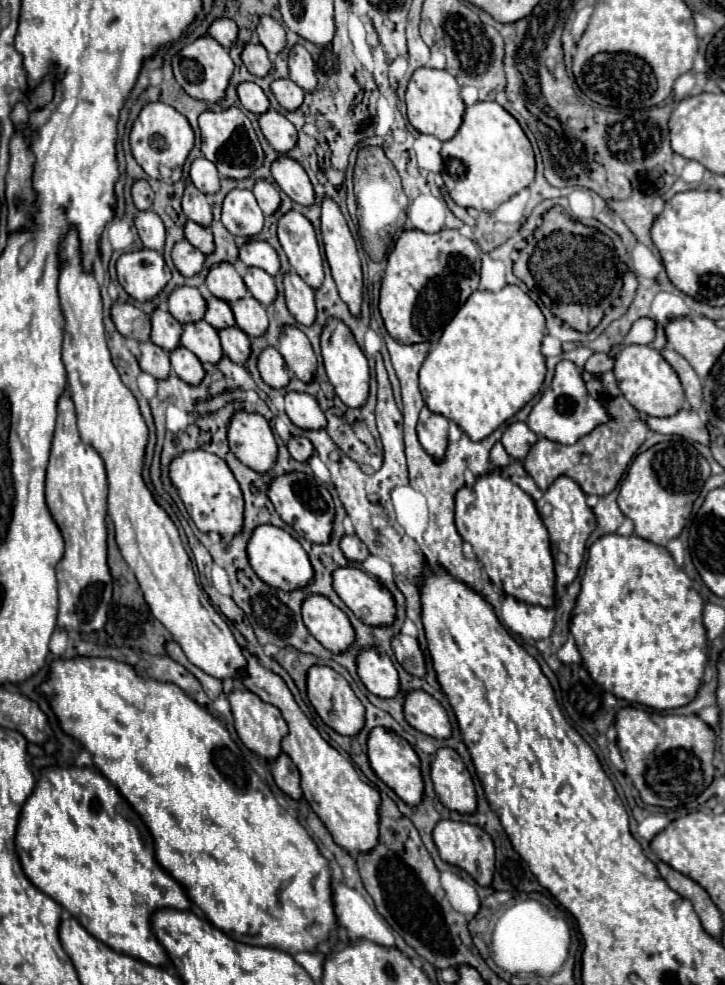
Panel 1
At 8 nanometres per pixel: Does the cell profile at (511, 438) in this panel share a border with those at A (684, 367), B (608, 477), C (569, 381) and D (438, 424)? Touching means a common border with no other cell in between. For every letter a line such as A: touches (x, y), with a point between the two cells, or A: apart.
A: apart
B: touches (529, 450)
C: touches (532, 430)
D: apart

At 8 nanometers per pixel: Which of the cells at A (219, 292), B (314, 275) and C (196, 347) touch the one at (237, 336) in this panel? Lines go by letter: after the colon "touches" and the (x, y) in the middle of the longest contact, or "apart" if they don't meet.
A: apart
B: apart
C: touches (220, 343)

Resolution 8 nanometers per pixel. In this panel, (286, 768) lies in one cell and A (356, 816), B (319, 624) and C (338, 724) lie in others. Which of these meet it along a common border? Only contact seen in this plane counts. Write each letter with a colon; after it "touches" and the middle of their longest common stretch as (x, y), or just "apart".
A: touches (297, 770)
B: apart
C: apart

